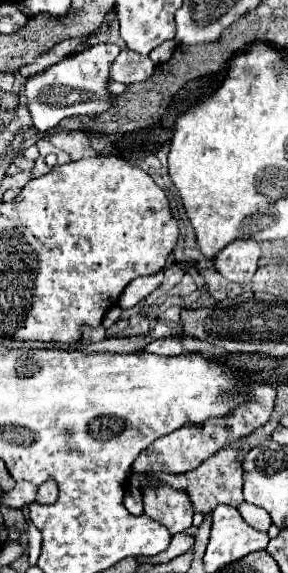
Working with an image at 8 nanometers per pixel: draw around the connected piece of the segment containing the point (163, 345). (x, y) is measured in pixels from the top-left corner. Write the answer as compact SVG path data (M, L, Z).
M166 336L166 338L154 340L146 346L146 350L154 352L154 354L162 354L162 356L178 356L184 352L182 336Z

